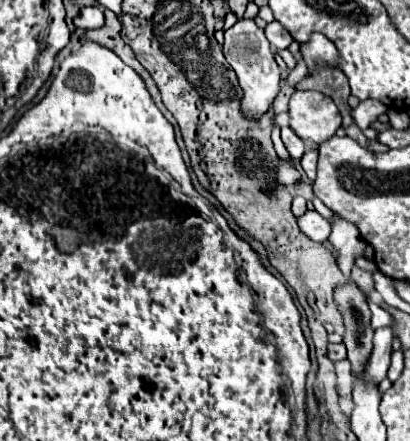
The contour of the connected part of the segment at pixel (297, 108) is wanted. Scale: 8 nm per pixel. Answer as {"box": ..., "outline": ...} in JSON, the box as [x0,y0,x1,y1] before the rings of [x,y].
{"box":[289,90,341,144],"outline":[[[295,90],[289,102],[291,128],[301,140],[311,140],[315,144],[331,138],[341,126],[341,114],[333,102],[333,98],[309,90]]]}

